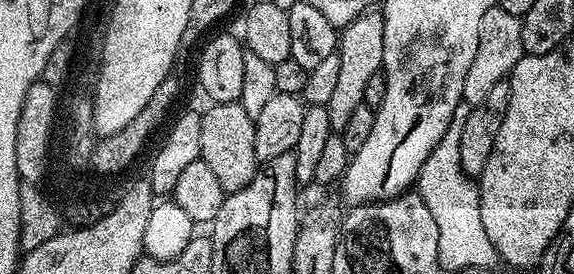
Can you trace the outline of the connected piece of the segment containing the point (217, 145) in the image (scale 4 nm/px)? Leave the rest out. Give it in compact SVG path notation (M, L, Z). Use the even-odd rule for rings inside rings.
M239 101L230 103L212 103L208 110L200 113L202 123L202 147L200 148L200 160L214 171L218 183L222 183L225 194L238 191L254 179L258 168L258 162L254 155L254 131L256 123L253 117L246 115L246 107L242 107Z

